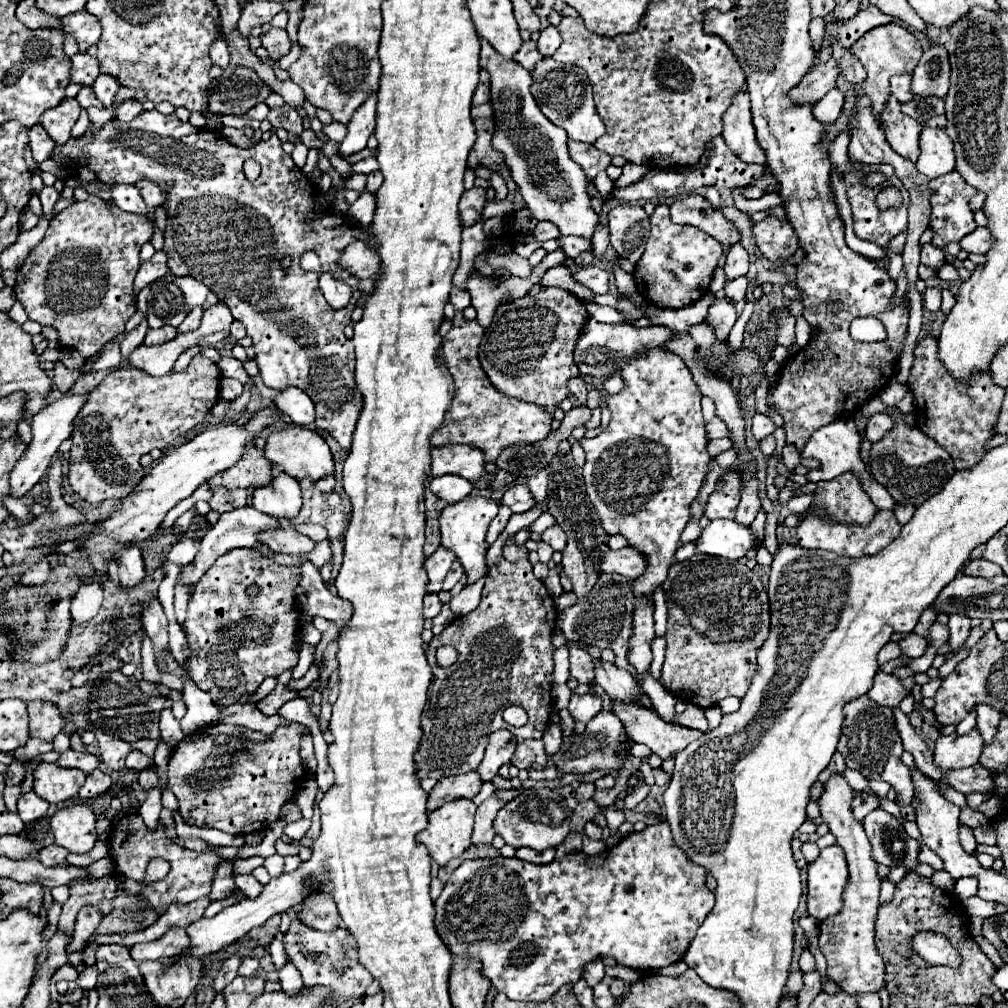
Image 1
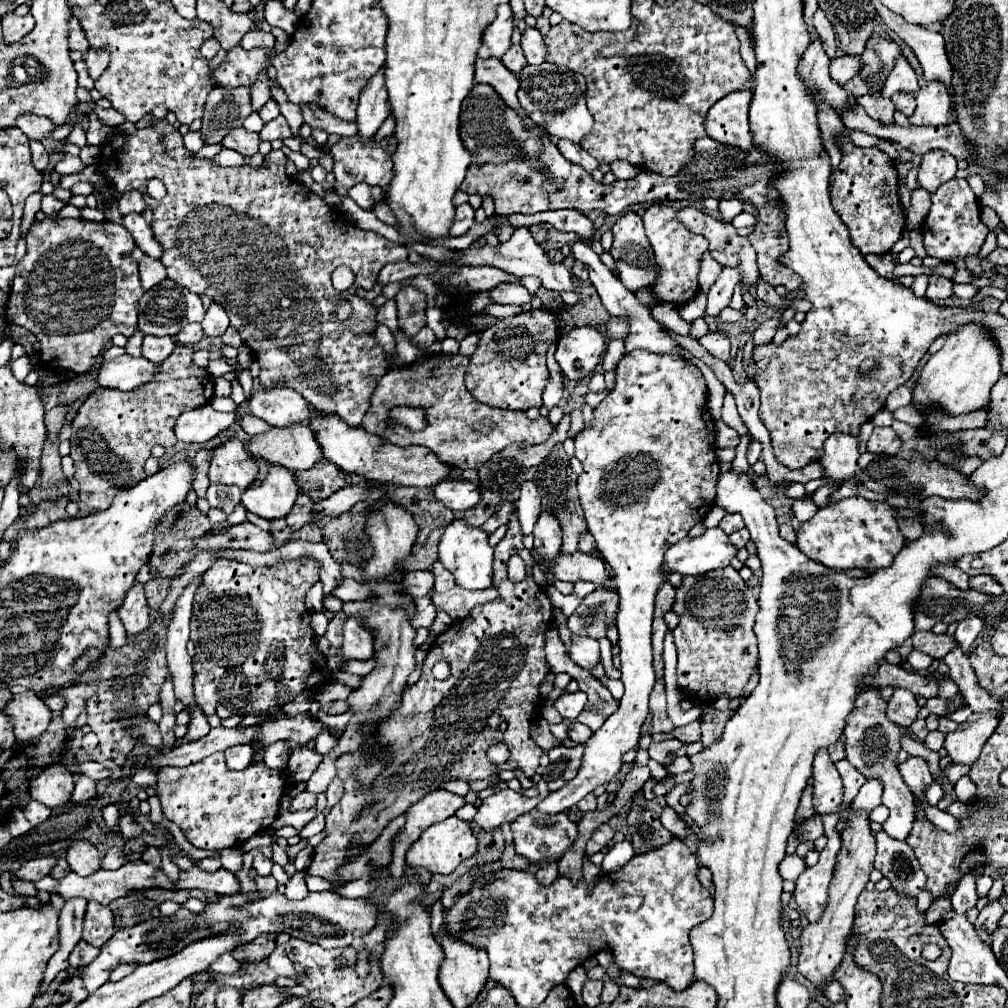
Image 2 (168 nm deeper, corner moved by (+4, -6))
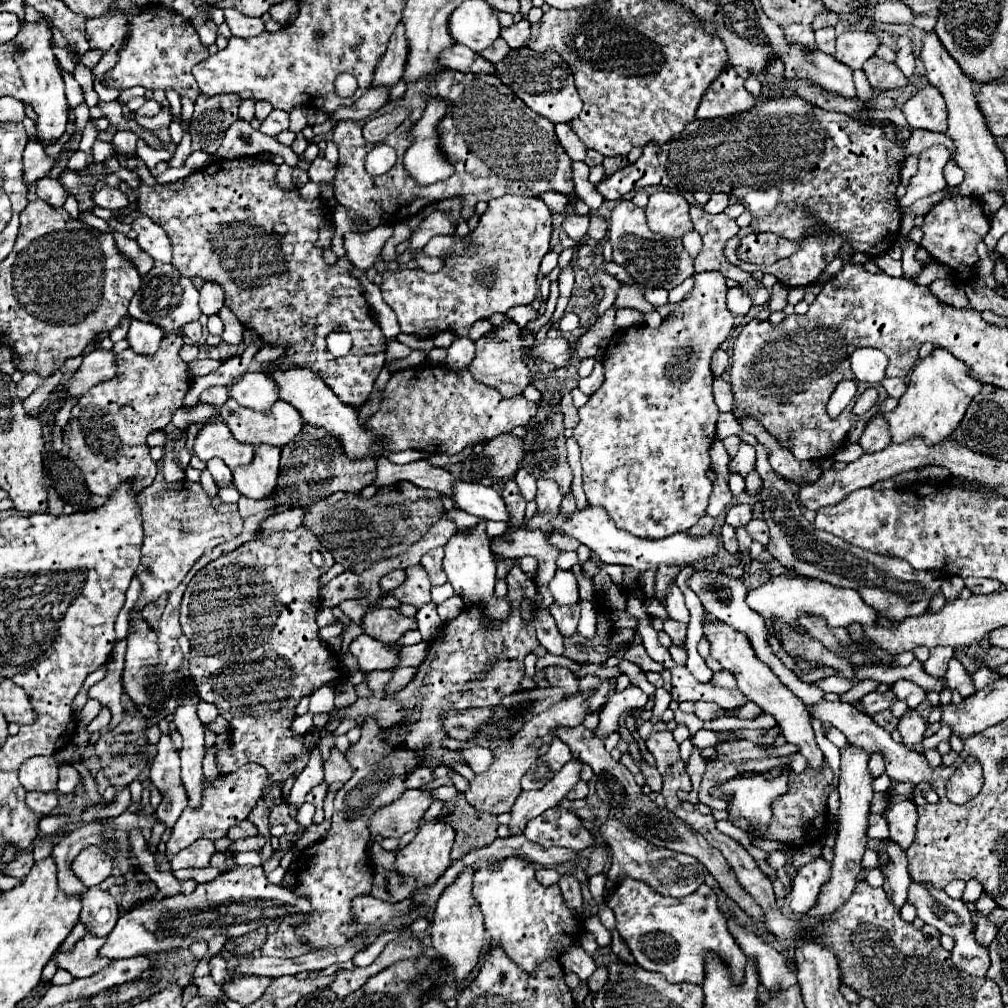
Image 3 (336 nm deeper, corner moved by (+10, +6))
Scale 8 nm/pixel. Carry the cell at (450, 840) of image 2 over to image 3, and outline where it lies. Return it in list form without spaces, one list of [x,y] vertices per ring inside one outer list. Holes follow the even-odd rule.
[[[441,820],[423,822],[417,836],[397,852],[397,872],[401,876],[417,878],[417,888],[433,884],[451,864],[451,848],[455,842],[455,830]]]

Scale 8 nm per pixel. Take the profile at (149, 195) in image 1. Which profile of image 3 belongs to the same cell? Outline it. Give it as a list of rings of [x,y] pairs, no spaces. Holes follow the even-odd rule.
[[[103,186],[99,192],[93,192],[93,202],[109,210],[121,210],[129,204],[127,196],[119,188],[109,188],[109,186]]]

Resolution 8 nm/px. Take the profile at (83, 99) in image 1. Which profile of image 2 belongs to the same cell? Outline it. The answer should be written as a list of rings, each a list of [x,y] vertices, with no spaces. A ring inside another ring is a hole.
[[[95,106],[95,114],[105,122],[105,124],[109,124],[109,126],[119,126],[119,124],[123,124],[123,122],[127,122],[127,118],[123,116],[123,114],[119,114],[117,110],[113,110],[113,108],[109,108],[109,110],[103,110],[103,108],[99,108],[99,106]]]

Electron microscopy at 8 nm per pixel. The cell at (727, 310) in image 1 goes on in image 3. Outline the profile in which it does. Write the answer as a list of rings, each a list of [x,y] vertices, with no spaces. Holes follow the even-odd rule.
[[[717,348],[717,350],[713,352],[713,358],[711,358],[711,372],[713,372],[713,374],[723,374],[727,366],[729,366],[729,356],[727,356],[727,352],[721,350],[721,348]]]

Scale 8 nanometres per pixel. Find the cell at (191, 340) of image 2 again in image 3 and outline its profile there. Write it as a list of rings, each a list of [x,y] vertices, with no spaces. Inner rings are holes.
[[[189,322],[189,324],[185,324],[185,326],[181,328],[181,332],[185,334],[185,338],[187,338],[189,342],[199,344],[199,340],[201,340],[201,324],[199,324],[199,322]]]

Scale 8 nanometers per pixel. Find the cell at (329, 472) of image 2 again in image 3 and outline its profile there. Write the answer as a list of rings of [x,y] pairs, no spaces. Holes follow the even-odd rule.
[[[303,426],[301,434],[293,440],[295,446],[283,446],[281,450],[281,474],[277,482],[277,490],[271,496],[277,506],[281,504],[297,504],[297,506],[311,506],[319,500],[325,500],[333,492],[359,492],[361,488],[369,486],[375,478],[375,460],[349,460],[341,448],[337,446],[335,438],[331,438],[325,430],[315,426]]]

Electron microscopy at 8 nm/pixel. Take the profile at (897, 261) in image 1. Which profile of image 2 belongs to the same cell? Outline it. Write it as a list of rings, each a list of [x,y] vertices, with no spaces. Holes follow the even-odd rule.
[[[915,229],[910,231],[910,246],[915,250],[916,256],[923,259],[927,256],[927,253],[925,252],[925,248],[923,245],[923,236],[920,229]]]

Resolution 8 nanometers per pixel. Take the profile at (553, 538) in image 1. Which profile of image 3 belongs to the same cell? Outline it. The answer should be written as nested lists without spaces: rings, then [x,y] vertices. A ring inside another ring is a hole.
[[[537,480],[537,512],[549,512],[549,514],[557,514],[559,512],[559,504],[561,504],[563,496],[559,492],[559,486],[553,480]]]

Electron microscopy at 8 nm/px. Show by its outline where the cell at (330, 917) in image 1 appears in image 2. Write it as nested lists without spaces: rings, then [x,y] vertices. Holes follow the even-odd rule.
[[[248,851],[243,854],[243,870],[239,870],[235,876],[239,878],[241,890],[235,896],[219,896],[217,902],[209,902],[203,910],[203,914],[195,914],[187,908],[179,908],[173,916],[157,916],[149,918],[137,926],[117,930],[103,946],[99,956],[81,970],[81,978],[85,982],[85,988],[89,994],[93,994],[99,986],[103,986],[109,980],[109,974],[113,972],[115,966],[119,964],[149,964],[153,960],[163,960],[179,950],[183,950],[187,944],[225,934],[229,928],[241,928],[245,934],[239,938],[237,944],[249,944],[257,936],[267,934],[267,932],[285,932],[293,938],[301,938],[313,944],[319,944],[323,948],[337,948],[337,946],[351,946],[353,938],[361,938],[369,934],[375,924],[377,924],[377,906],[369,900],[349,900],[343,896],[337,896],[335,892],[315,892],[309,894],[303,900],[289,900],[281,892],[273,892],[269,896],[263,896],[255,902],[251,902],[251,896],[257,894],[257,884],[249,876],[253,858],[256,852]]]

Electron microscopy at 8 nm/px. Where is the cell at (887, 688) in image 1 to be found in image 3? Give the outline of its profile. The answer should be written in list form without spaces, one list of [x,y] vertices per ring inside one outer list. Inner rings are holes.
[[[897,680],[891,690],[895,692],[895,698],[905,702],[909,708],[917,708],[925,700],[925,690],[911,680]]]

